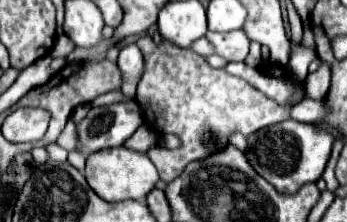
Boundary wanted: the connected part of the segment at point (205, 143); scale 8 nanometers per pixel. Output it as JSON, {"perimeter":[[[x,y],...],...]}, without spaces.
{"perimeter":[[[150,36],[138,38],[138,48],[144,56],[144,72],[138,82],[136,100],[144,110],[144,118],[158,134],[176,134],[182,140],[178,150],[160,150],[158,146],[148,150],[164,182],[174,180],[188,162],[202,160],[224,148],[232,130],[248,136],[288,118],[288,106],[276,104],[238,76],[210,68],[206,60],[192,50],[180,50],[168,42],[156,46]]]}

